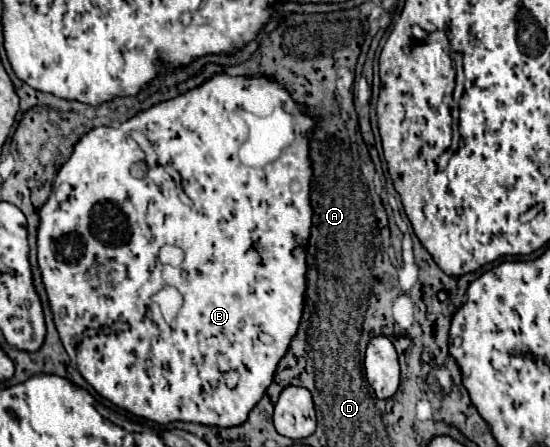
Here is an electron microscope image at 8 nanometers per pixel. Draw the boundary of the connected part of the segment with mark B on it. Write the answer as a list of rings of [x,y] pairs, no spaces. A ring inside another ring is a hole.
[[[216,74],[216,76],[212,76],[212,78],[210,78],[210,80],[206,80],[206,82],[204,82],[204,84],[202,84],[202,86],[200,86],[200,88],[196,88],[196,90],[190,90],[190,92],[186,92],[186,94],[182,94],[182,96],[178,96],[178,98],[174,98],[174,100],[168,100],[168,102],[160,102],[160,104],[156,104],[156,106],[152,106],[152,108],[150,108],[150,110],[144,110],[144,112],[140,112],[140,114],[136,114],[136,116],[134,116],[134,118],[130,118],[130,120],[128,120],[128,122],[124,122],[124,124],[122,124],[122,126],[118,126],[118,128],[110,128],[110,126],[108,126],[108,128],[106,128],[106,126],[100,126],[100,128],[94,128],[94,130],[92,130],[92,132],[88,132],[88,134],[86,134],[86,136],[82,136],[82,140],[80,140],[80,142],[78,142],[78,144],[76,144],[76,146],[74,146],[74,152],[72,152],[72,156],[70,156],[70,160],[68,160],[68,162],[66,162],[66,164],[64,164],[64,166],[62,166],[62,168],[60,168],[60,172],[58,172],[58,176],[56,176],[56,180],[54,180],[54,192],[52,192],[52,194],[50,194],[50,200],[48,200],[48,202],[46,202],[46,204],[44,204],[44,206],[42,206],[42,212],[40,212],[40,226],[38,226],[38,264],[40,264],[40,270],[42,270],[42,280],[44,280],[44,286],[46,286],[46,294],[48,294],[48,300],[50,300],[50,308],[52,308],[52,312],[54,312],[54,324],[56,324],[56,328],[58,328],[58,332],[60,332],[60,338],[62,338],[62,344],[64,344],[64,348],[66,348],[66,352],[68,352],[68,356],[70,356],[70,358],[72,358],[72,362],[74,362],[74,364],[76,364],[76,368],[78,368],[78,372],[80,372],[80,374],[82,374],[82,378],[84,378],[84,380],[86,380],[86,382],[88,382],[88,384],[90,384],[90,386],[92,386],[92,388],[94,388],[94,390],[96,390],[96,392],[98,392],[98,394],[100,394],[100,396],[102,396],[102,398],[106,398],[106,400],[110,400],[110,402],[112,402],[112,404],[116,404],[116,406],[118,406],[118,408],[124,408],[124,410],[128,410],[128,412],[130,412],[130,414],[136,414],[136,416],[142,416],[142,418],[148,418],[148,420],[154,420],[154,422],[158,422],[158,424],[168,424],[168,422],[176,422],[176,420],[182,420],[182,422],[196,422],[196,424],[210,424],[210,426],[226,426],[226,424],[242,424],[242,420],[246,420],[246,412],[250,412],[250,408],[254,408],[254,404],[256,404],[256,402],[258,402],[258,400],[260,400],[260,398],[262,398],[262,392],[266,392],[266,388],[268,388],[268,386],[270,386],[270,384],[272,384],[272,378],[274,378],[274,368],[276,368],[276,366],[278,366],[278,360],[282,360],[282,356],[284,356],[284,354],[286,354],[286,348],[288,348],[288,346],[290,346],[290,340],[292,340],[292,336],[294,336],[294,332],[296,332],[296,330],[298,330],[298,324],[300,324],[300,316],[302,316],[302,308],[304,308],[304,300],[302,300],[302,292],[304,292],[304,290],[306,290],[306,260],[304,260],[304,258],[306,258],[306,254],[304,254],[304,240],[306,240],[306,236],[308,236],[308,232],[306,232],[306,228],[310,228],[310,198],[308,198],[308,194],[310,194],[310,186],[311,186],[311,182],[312,182],[312,178],[313,178],[313,172],[312,172],[312,165],[311,165],[311,162],[310,162],[310,148],[309,148],[309,141],[310,141],[310,138],[311,138],[311,137],[312,137],[312,118],[310,118],[310,115],[309,115],[309,114],[308,114],[308,113],[307,113],[307,112],[306,112],[306,111],[305,111],[305,110],[304,110],[304,108],[303,108],[303,107],[301,107],[301,106],[299,106],[299,105],[298,105],[298,104],[296,104],[296,102],[294,102],[294,100],[293,100],[293,98],[292,98],[292,96],[291,96],[291,95],[290,95],[290,94],[288,94],[288,90],[284,90],[284,88],[282,88],[282,86],[280,86],[280,84],[276,84],[276,82],[270,82],[270,80],[266,80],[266,78],[244,78],[244,76],[242,76],[242,78],[232,78],[232,76],[224,76],[224,74]],[[246,116],[256,116],[256,122],[258,122],[258,118],[262,118],[262,130],[260,130],[260,128],[258,128],[258,136],[260,136],[260,140],[262,140],[262,142],[272,142],[272,146],[270,146],[270,144],[264,144],[264,148],[262,148],[262,152],[260,152],[260,156],[272,156],[272,160],[270,160],[270,162],[272,162],[272,164],[268,164],[268,166],[266,166],[266,168],[248,168],[248,166],[246,166],[246,164],[244,164],[244,162],[242,162],[242,160],[238,160],[238,152],[240,152],[240,146],[242,146],[242,142],[244,142],[244,140],[246,140],[246,136],[250,136],[250,134],[254,134],[254,132],[256,132],[256,130],[254,130],[254,128],[252,128],[252,126],[250,126],[250,124],[248,124],[248,122],[246,122]],[[130,132],[140,132],[140,134],[144,134],[144,136],[146,136],[146,138],[148,138],[148,140],[150,140],[150,144],[152,144],[152,148],[154,148],[154,152],[156,152],[156,154],[158,154],[158,158],[156,158],[156,166],[150,166],[150,168],[148,168],[148,166],[146,166],[146,164],[144,164],[144,152],[142,152],[142,150],[140,150],[140,148],[138,148],[138,144],[136,144],[136,142],[134,142],[134,140],[132,140],[132,136],[130,136]],[[138,166],[146,166],[146,168],[142,168],[142,170],[144,170],[144,174],[134,174],[134,170],[140,170],[140,168],[138,168]],[[182,192],[184,192],[184,194],[186,194],[186,196],[188,196],[188,198],[190,198],[190,204],[184,204],[184,202],[182,202],[182,200],[180,200],[180,198],[182,198]],[[164,244],[178,244],[178,246],[180,246],[180,248],[182,248],[182,250],[184,250],[184,252],[186,252],[186,258],[184,258],[184,264],[182,264],[182,266],[180,266],[180,268],[172,268],[172,266],[166,266],[166,264],[162,264],[162,262],[160,262],[160,260],[158,260],[158,250],[160,250],[160,248],[162,248],[162,246],[164,246]],[[162,286],[176,286],[176,288],[178,288],[178,290],[180,290],[180,294],[182,294],[182,296],[184,296],[184,304],[182,304],[182,308],[180,308],[180,312],[178,312],[178,316],[176,316],[176,318],[174,318],[174,322],[170,322],[170,324],[168,324],[168,322],[164,322],[164,318],[162,318],[162,314],[160,314],[160,308],[158,308],[158,304],[154,304],[154,302],[152,302],[152,296],[154,296],[154,294],[156,294],[156,292],[158,292],[158,290],[162,290]],[[226,370],[238,370],[238,374],[240,374],[240,380],[238,380],[238,384],[236,384],[236,388],[226,388],[226,386],[224,386],[224,382],[222,382],[222,372],[226,372]]]

